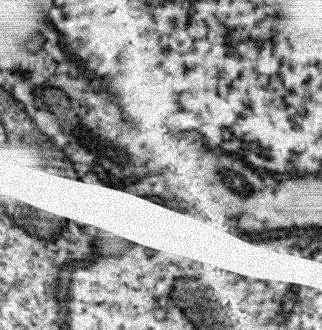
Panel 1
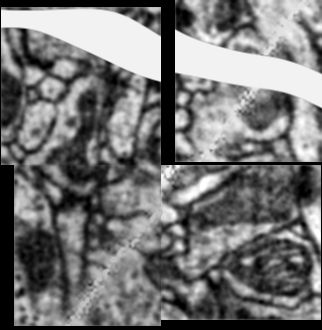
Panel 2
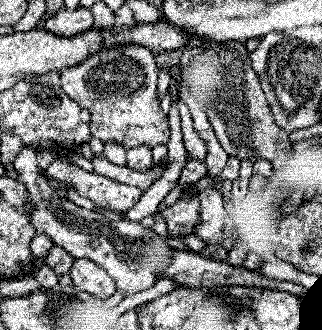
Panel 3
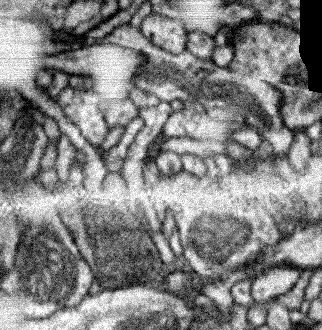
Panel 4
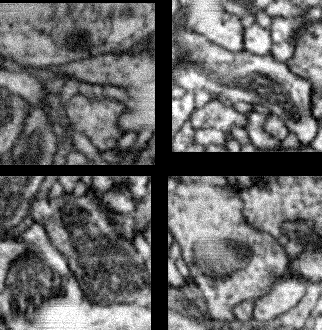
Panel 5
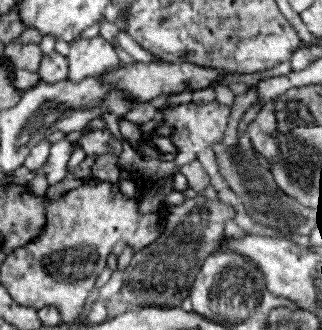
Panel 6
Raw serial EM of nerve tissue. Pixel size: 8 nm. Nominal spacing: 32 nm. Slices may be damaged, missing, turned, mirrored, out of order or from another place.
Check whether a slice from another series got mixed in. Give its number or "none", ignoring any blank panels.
1

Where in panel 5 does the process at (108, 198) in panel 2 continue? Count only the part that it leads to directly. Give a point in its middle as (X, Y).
(132, 120)

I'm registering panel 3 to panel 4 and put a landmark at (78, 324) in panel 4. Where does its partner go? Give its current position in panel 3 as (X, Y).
(271, 13)

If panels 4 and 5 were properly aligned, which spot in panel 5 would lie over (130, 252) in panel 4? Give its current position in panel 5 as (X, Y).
(119, 272)

